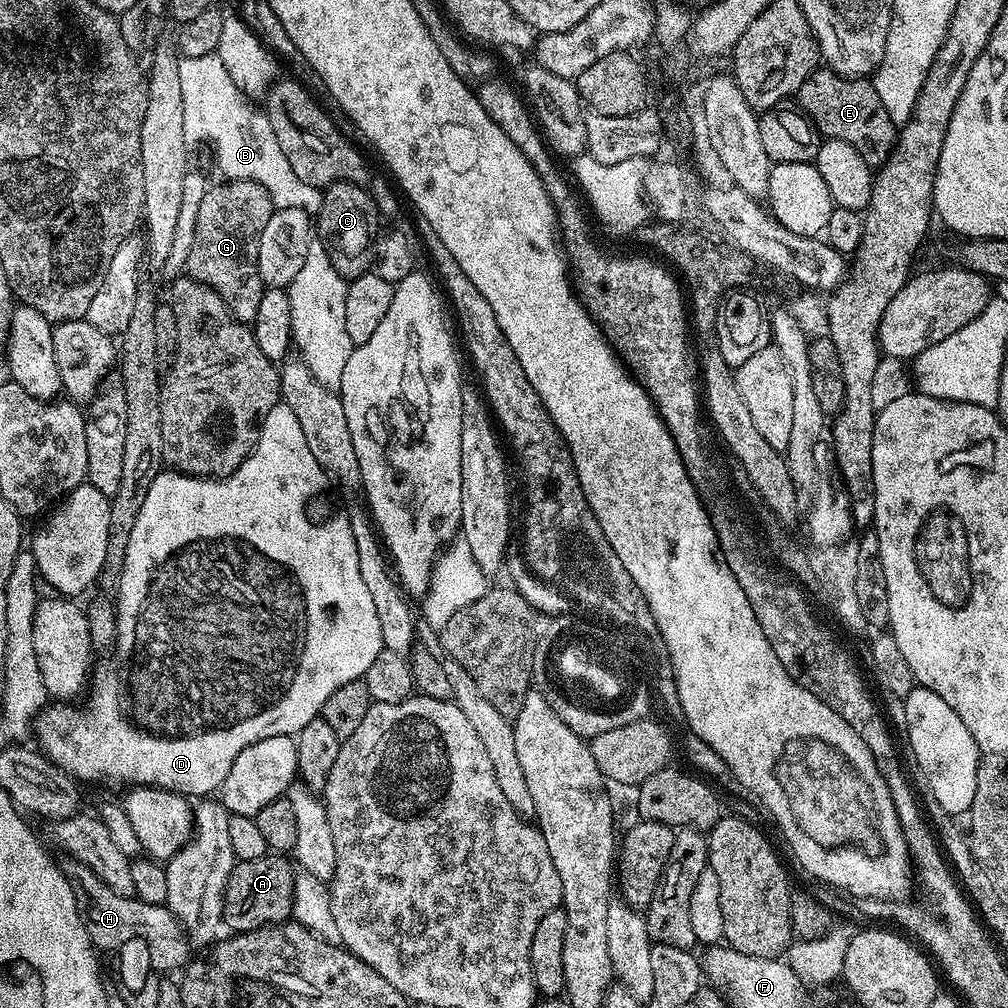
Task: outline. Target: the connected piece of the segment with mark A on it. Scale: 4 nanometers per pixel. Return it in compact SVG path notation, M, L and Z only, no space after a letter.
M284 854L237 860L224 891L224 924L232 927L233 933L238 933L285 923L292 915L296 877L293 861Z

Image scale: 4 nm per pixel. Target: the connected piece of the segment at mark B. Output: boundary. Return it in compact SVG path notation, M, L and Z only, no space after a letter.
M219 54L202 58L183 57L180 61L180 81L182 82L182 106L184 107L184 135L189 141L201 140L212 147L212 156L220 167L221 177L229 180L253 180L258 182L267 192L272 193L273 209L293 208L309 214L320 211L321 189L310 186L290 170L290 162L286 162L286 154L282 154L282 146L278 146L278 138L274 138L274 126L270 126L270 118L263 107L255 108L253 101L244 95L238 86L234 86L234 78L226 74L226 66L222 66Z

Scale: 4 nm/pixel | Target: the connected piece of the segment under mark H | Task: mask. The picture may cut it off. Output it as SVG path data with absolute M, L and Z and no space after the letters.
M68 862L63 865L63 870L68 875L68 881L74 890L76 905L80 911L80 917L84 920L86 934L90 934L92 939L93 948L118 950L126 942L141 940L150 950L152 964L161 974L179 973L189 963L188 933L164 904L147 904L137 899L135 895L118 894L113 888L103 884L90 869L82 864Z

